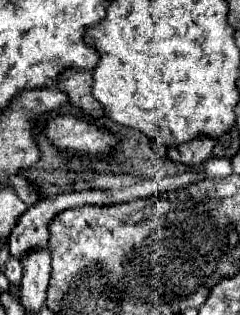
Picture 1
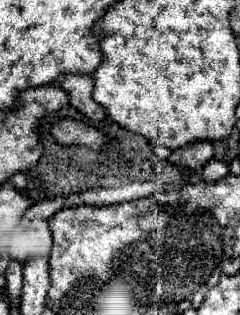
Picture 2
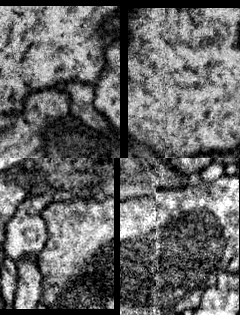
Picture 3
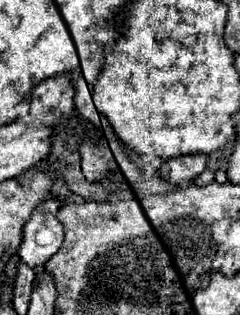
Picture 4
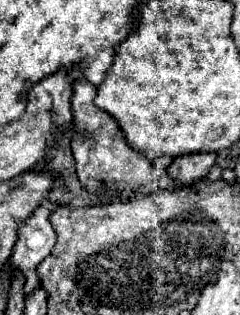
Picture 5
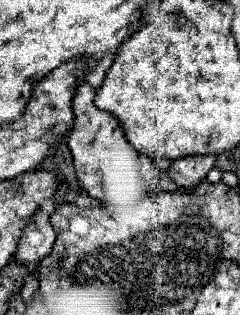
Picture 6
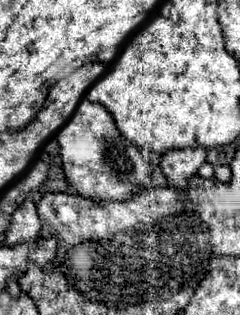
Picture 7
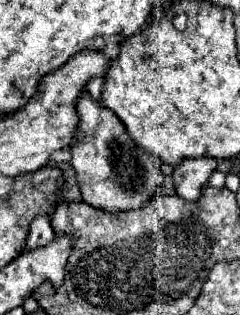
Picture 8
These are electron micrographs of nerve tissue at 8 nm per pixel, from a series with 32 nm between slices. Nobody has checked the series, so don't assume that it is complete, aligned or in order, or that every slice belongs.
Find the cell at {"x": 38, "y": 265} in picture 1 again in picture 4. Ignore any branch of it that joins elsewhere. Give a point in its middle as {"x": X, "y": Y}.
{"x": 40, "y": 313}

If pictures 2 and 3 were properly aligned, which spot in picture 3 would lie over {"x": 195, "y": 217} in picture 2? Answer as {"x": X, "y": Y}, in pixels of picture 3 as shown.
{"x": 194, "y": 216}

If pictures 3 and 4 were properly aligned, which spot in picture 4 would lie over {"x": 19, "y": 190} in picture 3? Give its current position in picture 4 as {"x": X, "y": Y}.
{"x": 33, "y": 193}

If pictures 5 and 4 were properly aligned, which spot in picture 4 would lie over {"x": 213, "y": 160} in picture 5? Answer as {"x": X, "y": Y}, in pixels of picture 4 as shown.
{"x": 204, "y": 164}

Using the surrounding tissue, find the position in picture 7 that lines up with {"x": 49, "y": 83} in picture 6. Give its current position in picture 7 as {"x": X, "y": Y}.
{"x": 59, "y": 91}

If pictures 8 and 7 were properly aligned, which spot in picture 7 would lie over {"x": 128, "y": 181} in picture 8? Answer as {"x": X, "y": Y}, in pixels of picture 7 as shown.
{"x": 118, "y": 173}

